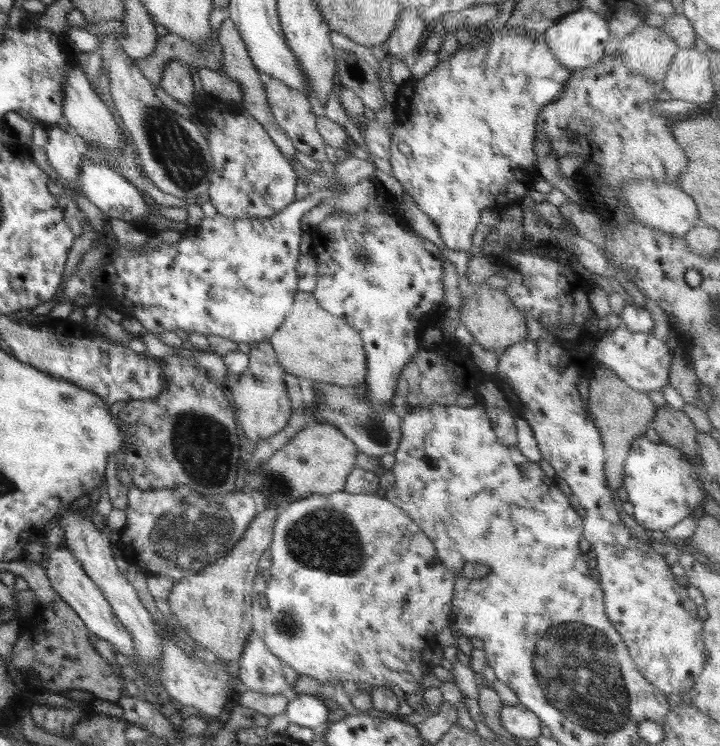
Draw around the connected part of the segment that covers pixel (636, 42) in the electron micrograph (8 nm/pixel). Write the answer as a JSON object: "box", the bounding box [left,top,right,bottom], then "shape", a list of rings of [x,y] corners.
{"box":[616,23,678,82],"shape":[[[643,23],[629,36],[618,40],[616,55],[633,73],[661,82],[670,69],[678,46],[661,30]]]}

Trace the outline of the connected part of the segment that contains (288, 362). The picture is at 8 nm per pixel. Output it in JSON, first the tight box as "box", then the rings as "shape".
{"box":[267,291,367,388],"shape":[[[297,291],[292,310],[286,315],[280,328],[267,340],[272,343],[276,358],[282,365],[284,372],[289,372],[303,379],[322,381],[347,388],[355,388],[365,382],[367,356],[361,336],[342,317],[334,316],[327,310],[320,308],[311,292]]]}

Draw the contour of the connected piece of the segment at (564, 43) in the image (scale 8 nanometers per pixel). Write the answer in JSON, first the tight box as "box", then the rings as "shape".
{"box":[544,7,613,71],"shape":[[[583,7],[560,19],[554,26],[548,28],[544,34],[545,42],[554,53],[554,56],[556,56],[562,66],[571,71],[577,71],[596,64],[604,57],[606,45],[613,39],[609,35],[605,16],[595,14],[592,10]]]}

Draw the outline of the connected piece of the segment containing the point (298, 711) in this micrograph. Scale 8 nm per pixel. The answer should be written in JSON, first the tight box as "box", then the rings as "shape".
{"box":[285,694,331,730],"shape":[[[300,694],[289,701],[285,713],[291,723],[316,730],[328,722],[331,706],[324,698]]]}

